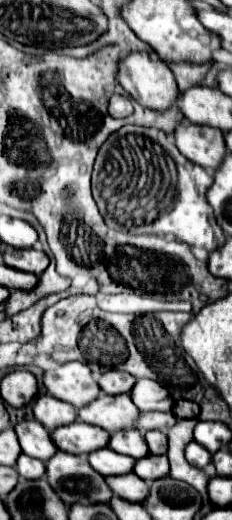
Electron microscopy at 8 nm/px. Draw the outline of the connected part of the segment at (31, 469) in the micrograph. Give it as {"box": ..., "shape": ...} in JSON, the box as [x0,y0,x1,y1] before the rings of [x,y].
{"box":[16,454,44,480],"shape":[[[22,454],[22,456],[18,458],[16,470],[20,472],[22,478],[36,480],[36,478],[42,478],[42,476],[44,476],[44,462],[42,462],[42,460],[36,460],[36,458],[30,458],[30,456],[26,456],[26,454]]]}

